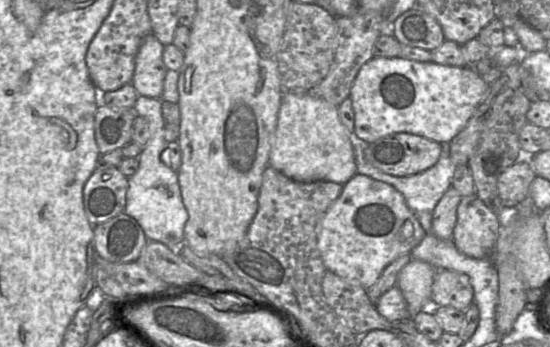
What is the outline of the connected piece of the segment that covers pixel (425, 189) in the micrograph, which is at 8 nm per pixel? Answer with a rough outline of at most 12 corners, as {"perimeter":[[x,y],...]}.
{"perimeter":[[349,138],[357,173],[393,186],[415,214],[433,212],[452,185],[448,144],[435,165],[399,177],[366,160],[368,143]]}

